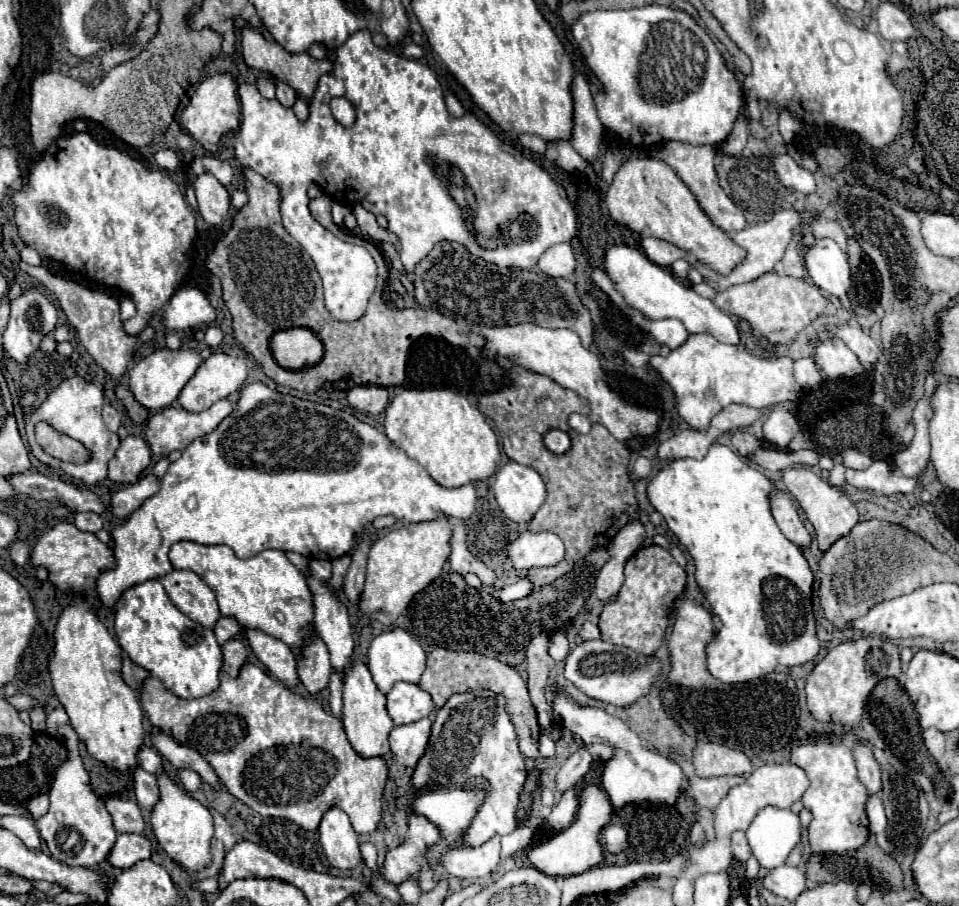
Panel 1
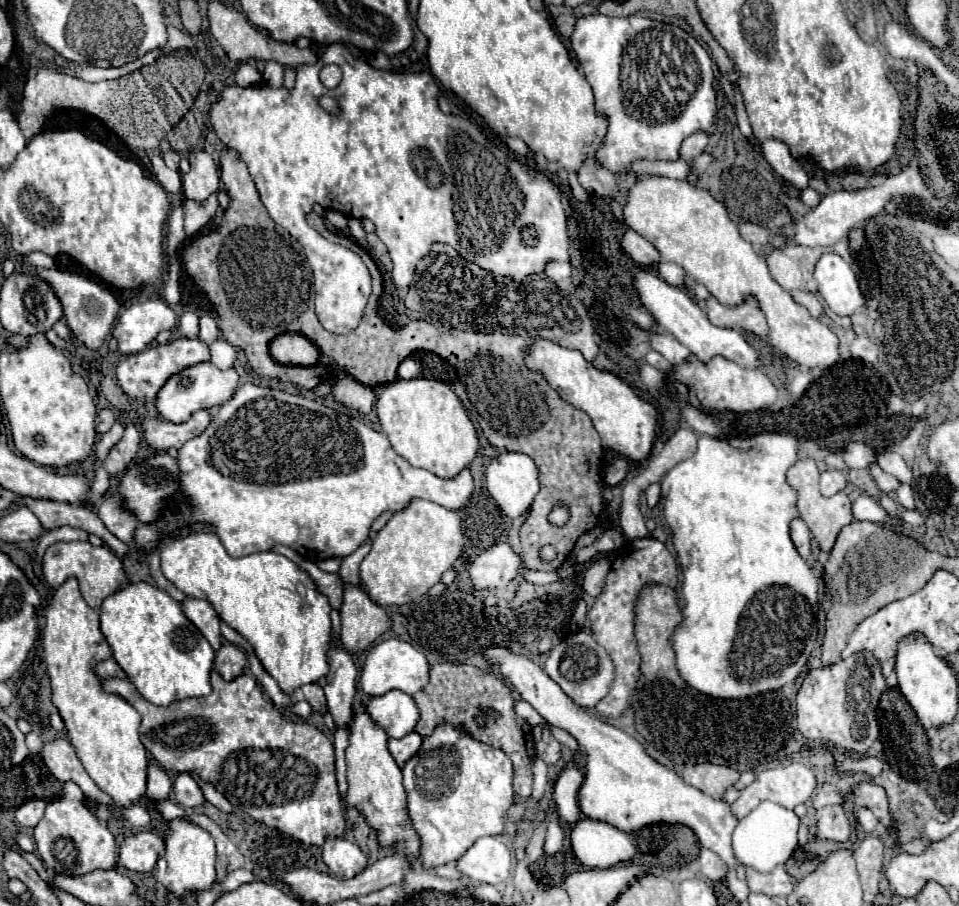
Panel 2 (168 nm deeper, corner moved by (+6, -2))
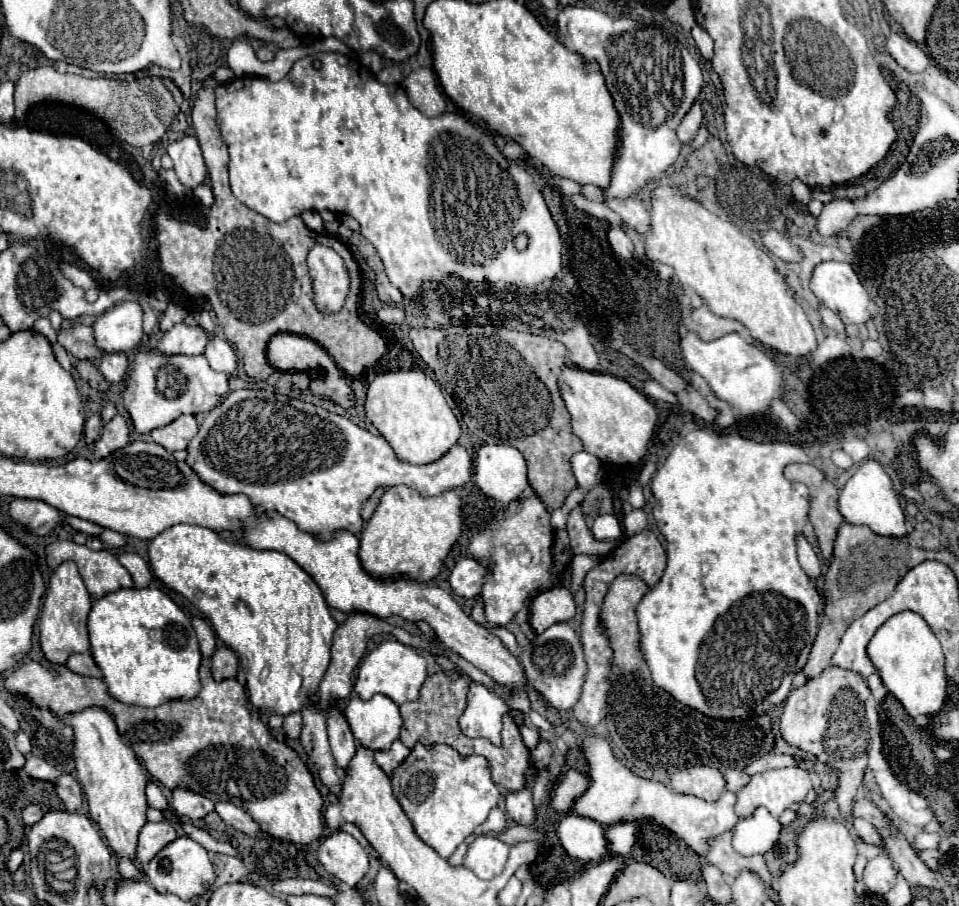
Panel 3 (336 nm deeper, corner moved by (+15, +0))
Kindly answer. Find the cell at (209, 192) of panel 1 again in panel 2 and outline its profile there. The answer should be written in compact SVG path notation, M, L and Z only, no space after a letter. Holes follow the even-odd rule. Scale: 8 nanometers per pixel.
M204 150L190 154L190 172L182 176L182 190L186 198L204 204L210 194L218 190L220 176L212 162L212 156Z

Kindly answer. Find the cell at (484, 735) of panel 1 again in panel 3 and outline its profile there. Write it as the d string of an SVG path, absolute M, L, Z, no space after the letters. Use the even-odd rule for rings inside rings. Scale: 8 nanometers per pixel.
M417 744L393 772L391 784L403 812L409 814L415 834L443 858L449 858L499 804L499 790L491 780L487 760L483 756L461 758L451 746L425 748Z

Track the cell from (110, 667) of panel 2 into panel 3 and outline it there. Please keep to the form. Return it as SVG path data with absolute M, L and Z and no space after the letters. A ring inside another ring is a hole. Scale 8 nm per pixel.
M89 652L85 654L71 654L67 658L67 668L75 674L81 674L81 676L95 676L95 678L101 678L101 670L97 670L97 664L93 660L93 656Z

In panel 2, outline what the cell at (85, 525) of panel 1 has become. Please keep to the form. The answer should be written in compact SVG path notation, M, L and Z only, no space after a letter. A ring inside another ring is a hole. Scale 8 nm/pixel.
M62 526L62 528L56 528L56 530L46 532L39 539L36 550L38 562L42 562L46 546L50 546L54 542L70 542L70 540L88 540L88 532L86 530L80 530L80 528L72 528L72 526Z

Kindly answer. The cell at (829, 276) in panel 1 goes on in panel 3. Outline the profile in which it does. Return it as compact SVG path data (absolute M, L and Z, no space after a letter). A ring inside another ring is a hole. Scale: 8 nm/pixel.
M847 262L819 264L813 272L813 278L811 278L811 290L821 300L821 304L831 308L835 314L839 314L845 324L865 324L871 318L871 314L869 314L871 296L865 290L865 286L861 284L861 280L855 274L855 270L851 268L851 264L847 264Z

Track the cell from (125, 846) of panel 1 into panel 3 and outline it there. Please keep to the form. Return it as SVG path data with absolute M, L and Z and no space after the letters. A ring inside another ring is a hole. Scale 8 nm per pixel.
M147 822L139 834L137 846L137 860L149 862L159 850L171 844L177 838L177 830L165 822Z

